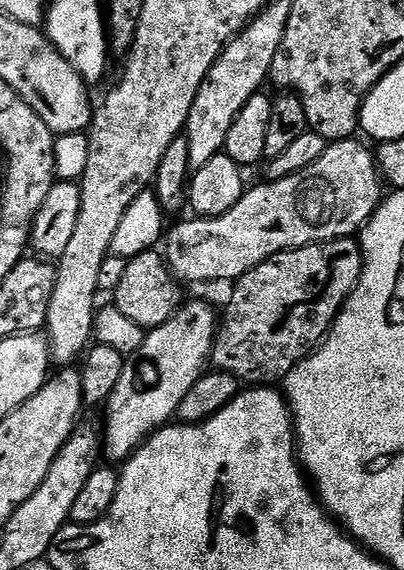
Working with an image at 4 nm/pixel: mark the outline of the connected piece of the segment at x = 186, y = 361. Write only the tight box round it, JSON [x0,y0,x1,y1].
[103,300,218,463]

